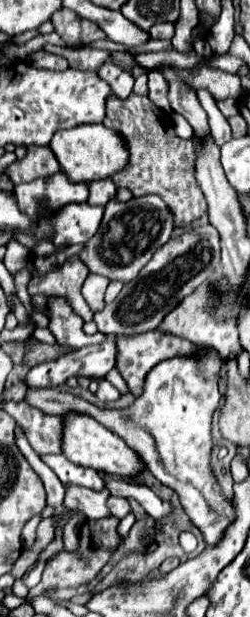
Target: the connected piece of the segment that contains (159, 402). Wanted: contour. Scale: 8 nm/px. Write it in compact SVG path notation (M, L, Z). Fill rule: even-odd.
M197 345L195 357L171 357L161 361L147 373L145 393L137 397L131 409L127 411L109 411L97 409L95 405L79 399L77 395L59 391L59 389L27 389L25 401L35 405L43 413L63 415L67 411L79 411L91 415L101 425L117 433L131 445L145 461L147 469L173 491L179 493L181 505L189 519L201 529L205 543L219 543L223 529L233 521L231 501L223 497L219 483L209 467L211 455L211 417L219 407L219 365L223 357L219 351Z

